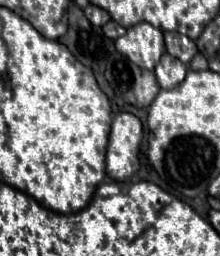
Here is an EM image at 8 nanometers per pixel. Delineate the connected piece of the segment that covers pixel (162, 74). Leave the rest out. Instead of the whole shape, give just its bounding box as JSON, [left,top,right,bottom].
[154,54,188,90]

